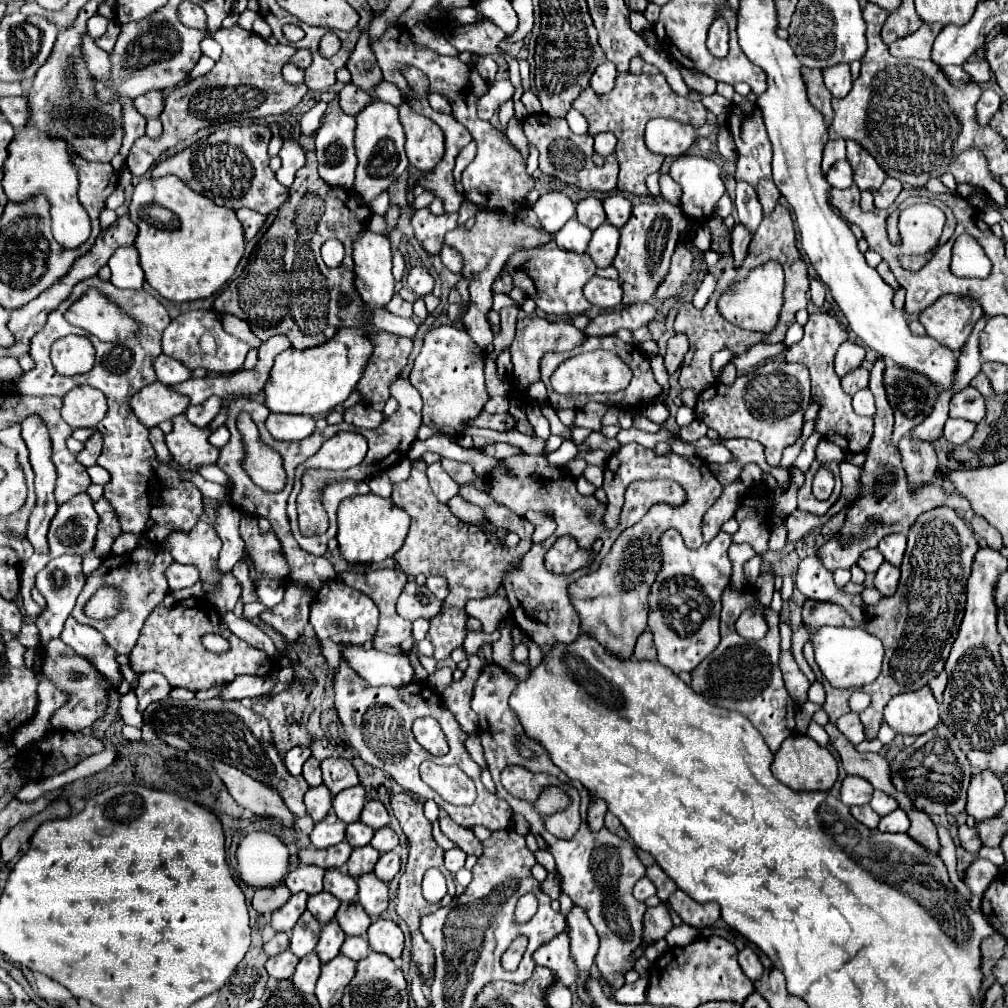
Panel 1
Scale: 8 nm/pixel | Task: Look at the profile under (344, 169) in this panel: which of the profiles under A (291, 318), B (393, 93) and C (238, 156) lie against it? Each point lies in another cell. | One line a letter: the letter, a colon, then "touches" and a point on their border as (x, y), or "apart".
A: touches (318, 171)
B: apart
C: apart

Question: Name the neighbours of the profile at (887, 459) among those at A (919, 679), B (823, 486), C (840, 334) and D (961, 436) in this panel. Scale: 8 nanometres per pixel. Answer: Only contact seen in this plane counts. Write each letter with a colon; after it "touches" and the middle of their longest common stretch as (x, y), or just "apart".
A: touches (932, 508)
B: apart
C: touches (872, 434)
D: apart

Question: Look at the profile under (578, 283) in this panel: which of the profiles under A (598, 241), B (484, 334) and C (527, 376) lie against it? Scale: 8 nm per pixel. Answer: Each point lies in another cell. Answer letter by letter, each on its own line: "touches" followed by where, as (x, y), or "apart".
A: touches (592, 259)
B: touches (531, 247)
C: touches (552, 318)

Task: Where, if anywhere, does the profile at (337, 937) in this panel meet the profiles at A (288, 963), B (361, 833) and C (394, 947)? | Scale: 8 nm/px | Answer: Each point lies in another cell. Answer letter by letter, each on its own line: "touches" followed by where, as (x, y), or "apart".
A: apart
B: apart
C: apart

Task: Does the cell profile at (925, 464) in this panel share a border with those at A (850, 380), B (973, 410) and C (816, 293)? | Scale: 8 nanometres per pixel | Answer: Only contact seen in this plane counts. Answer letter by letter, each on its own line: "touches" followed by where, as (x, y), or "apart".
A: apart
B: apart
C: apart

